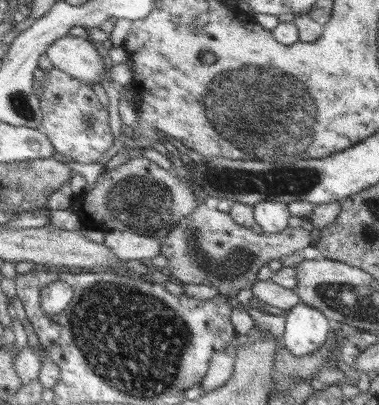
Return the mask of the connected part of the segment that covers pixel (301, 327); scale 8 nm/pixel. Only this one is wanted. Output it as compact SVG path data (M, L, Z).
M298 303L286 313L281 346L294 356L317 351L330 333L329 319L313 306Z

